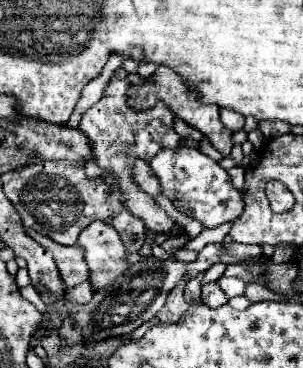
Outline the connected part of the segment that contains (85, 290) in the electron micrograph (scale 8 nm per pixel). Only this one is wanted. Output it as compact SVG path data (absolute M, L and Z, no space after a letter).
M82 282L82 284L74 286L74 288L67 289L66 294L78 304L88 304L92 300L94 292L90 288L90 282Z

